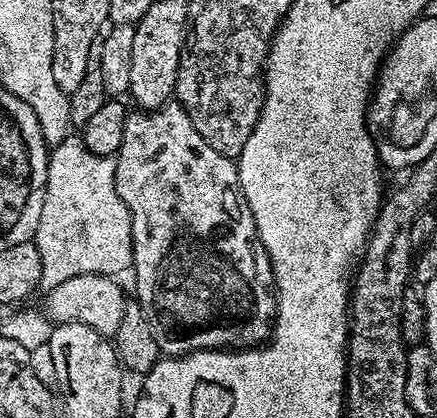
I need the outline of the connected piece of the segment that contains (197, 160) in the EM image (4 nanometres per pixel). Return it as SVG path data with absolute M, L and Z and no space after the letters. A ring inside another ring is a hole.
M178 103L162 105L160 109L128 112L125 119L125 136L121 138L121 147L115 157L115 186L117 195L125 203L131 213L131 242L133 255L131 264L135 273L135 293L139 296L138 308L143 310L153 327L153 335L159 344L160 354L169 357L183 357L187 353L196 353L202 349L249 349L258 347L270 338L271 330L277 316L277 298L275 295L275 272L271 270L271 260L257 235L257 223L253 219L253 211L249 211L249 203L241 191L239 167L232 158L221 155L221 151L213 151L201 135L197 135L197 127L189 119L189 115Z

